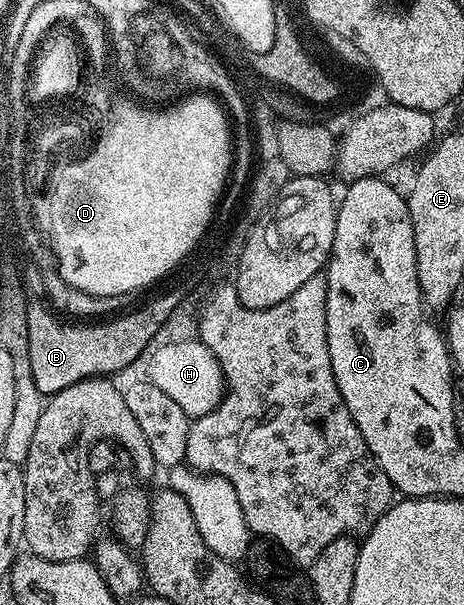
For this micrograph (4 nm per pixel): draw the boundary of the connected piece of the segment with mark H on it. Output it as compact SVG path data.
M199 338L164 344L154 352L151 353L152 361L148 364L147 379L158 386L158 390L170 394L170 398L182 406L186 415L190 418L205 416L220 405L226 391L224 372L220 369L216 355Z

